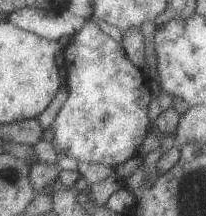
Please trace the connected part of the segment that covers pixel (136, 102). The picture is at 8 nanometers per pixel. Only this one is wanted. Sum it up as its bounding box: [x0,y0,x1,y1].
[52,22,149,168]

